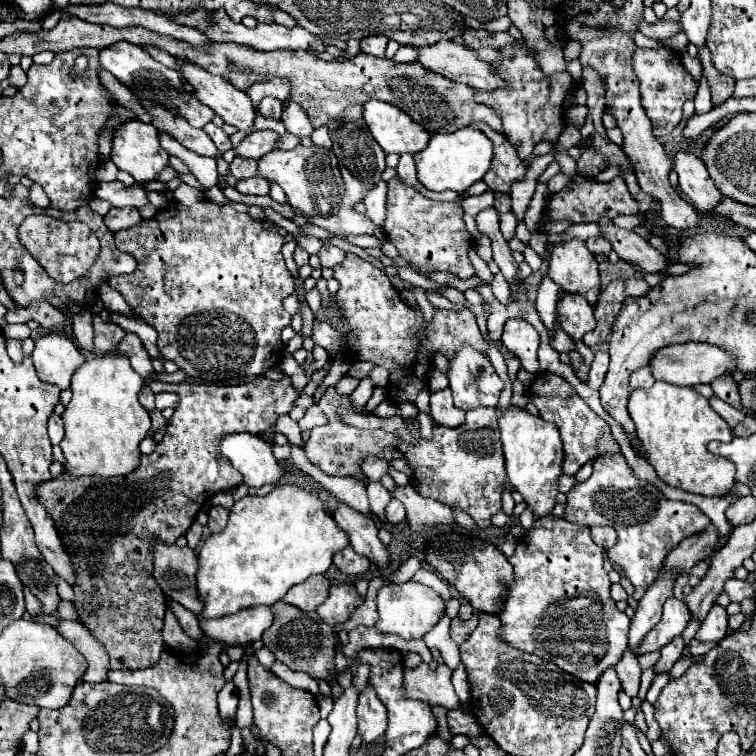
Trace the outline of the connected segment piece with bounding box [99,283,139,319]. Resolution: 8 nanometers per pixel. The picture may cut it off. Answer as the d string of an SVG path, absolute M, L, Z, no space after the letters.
M101 283L101 287L99 287L99 297L101 297L101 301L103 301L103 305L105 305L107 311L123 313L123 315L127 315L127 317L139 319L139 315L131 309L131 305L125 303L125 299L123 299L115 289L111 289L107 283Z

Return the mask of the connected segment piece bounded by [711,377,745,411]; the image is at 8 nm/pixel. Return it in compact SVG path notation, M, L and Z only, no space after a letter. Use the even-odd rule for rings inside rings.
M721 377L711 387L713 387L713 391L715 391L717 397L721 397L729 405L737 405L737 409L745 411L743 405L741 405L741 401L739 401L739 389L737 389L737 383L733 381L733 377Z

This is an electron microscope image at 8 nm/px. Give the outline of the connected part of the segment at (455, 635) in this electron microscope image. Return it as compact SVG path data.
M473 615L473 617L467 619L467 621L455 617L455 619L451 621L451 639L453 639L457 645L461 645L461 643L475 631L477 625L479 625L479 615Z

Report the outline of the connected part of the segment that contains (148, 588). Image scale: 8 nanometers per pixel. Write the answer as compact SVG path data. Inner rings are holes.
M289 375L279 381L257 377L255 381L241 385L195 385L195 383L163 383L151 381L151 389L165 389L179 395L179 405L169 419L165 437L157 443L151 455L141 455L141 463L135 471L119 477L73 477L63 471L59 477L39 483L35 487L35 499L47 509L55 521L55 529L61 537L65 551L71 557L75 571L75 597L73 607L89 633L109 651L109 669L145 669L159 661L159 653L165 643L161 637L165 617L165 595L151 575L151 551L149 543L161 539L175 543L185 535L195 521L201 507L219 491L231 491L243 483L243 477L217 449L219 437L231 431L261 433L271 427L281 413L293 409L293 401L299 391L293 387Z

